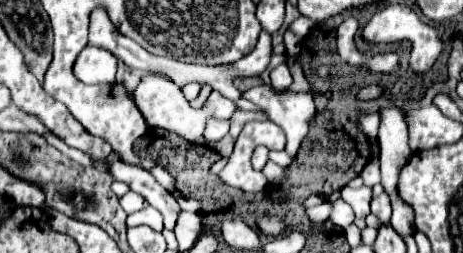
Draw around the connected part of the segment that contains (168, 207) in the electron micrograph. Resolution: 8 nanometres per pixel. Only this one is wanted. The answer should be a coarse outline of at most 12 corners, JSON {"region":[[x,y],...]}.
{"region":[[112,163],[114,179],[142,195],[174,229],[180,205],[150,171]]}

